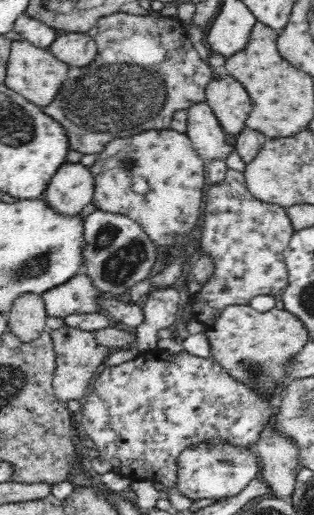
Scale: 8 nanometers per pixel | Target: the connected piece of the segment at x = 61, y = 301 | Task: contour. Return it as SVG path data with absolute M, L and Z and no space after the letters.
M78 275L71 280L64 282L64 284L58 284L54 288L43 292L41 294L42 300L45 304L46 316L54 318L62 318L63 320L73 314L90 314L100 312L98 305L96 305L96 298L103 296L111 298L108 294L102 294L94 285L88 276Z

